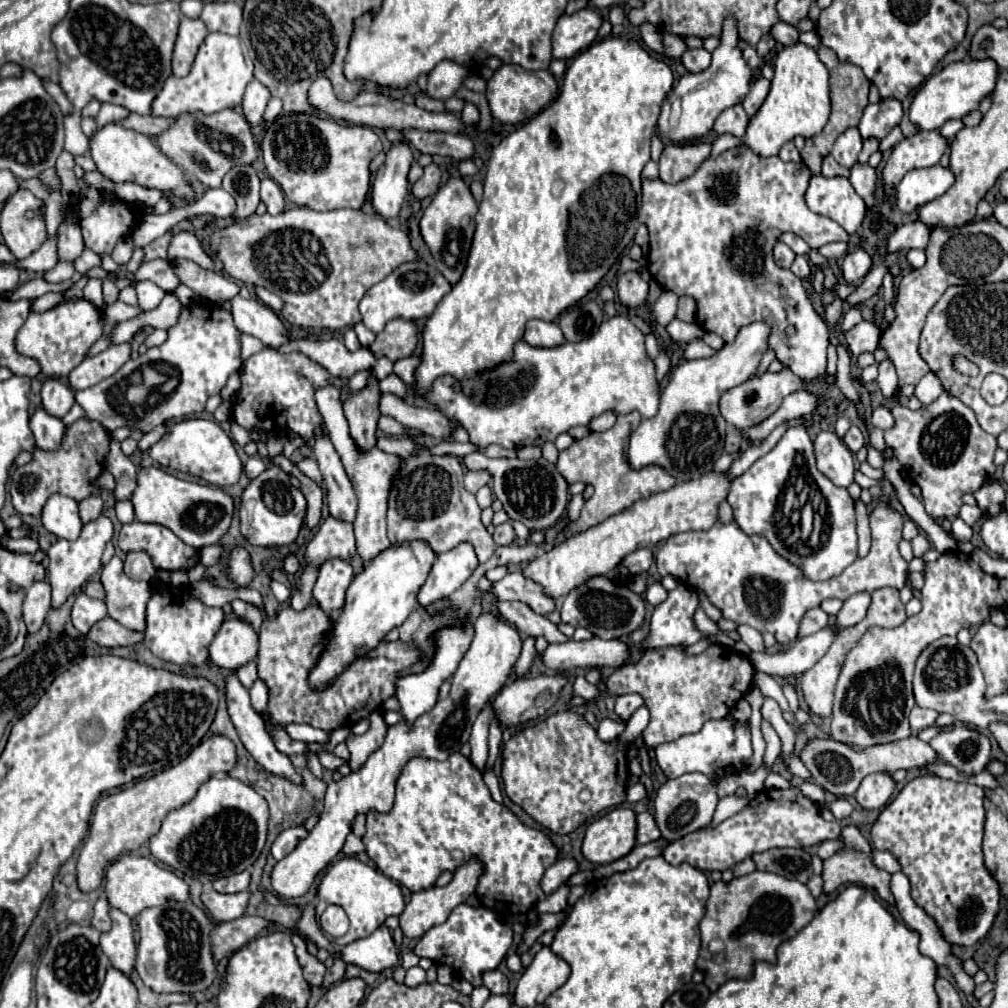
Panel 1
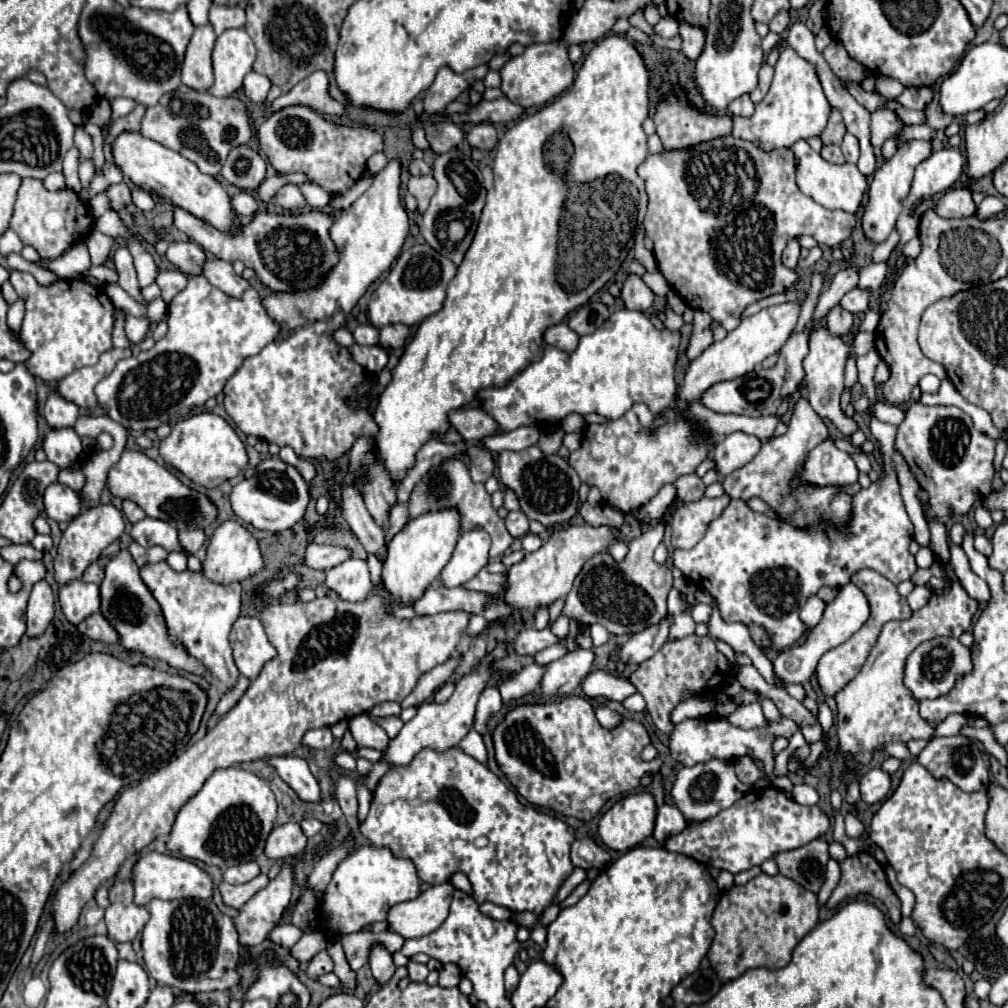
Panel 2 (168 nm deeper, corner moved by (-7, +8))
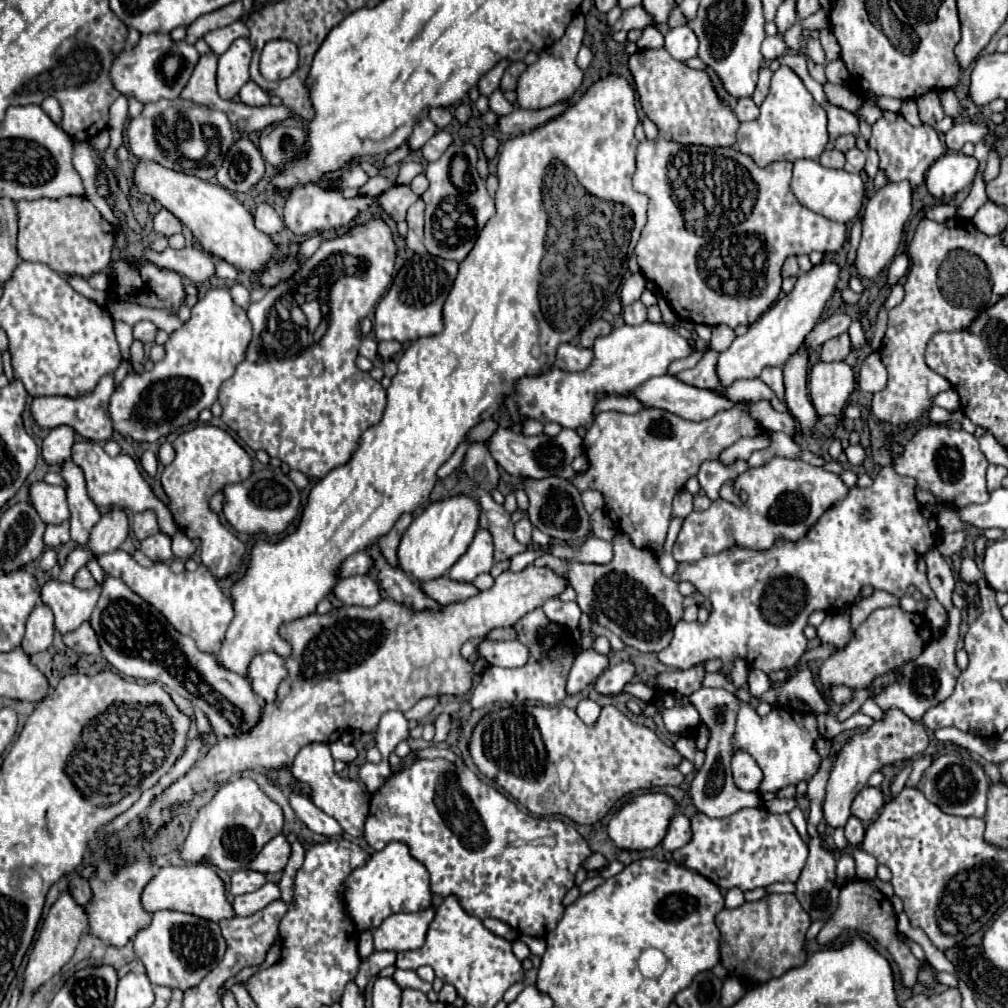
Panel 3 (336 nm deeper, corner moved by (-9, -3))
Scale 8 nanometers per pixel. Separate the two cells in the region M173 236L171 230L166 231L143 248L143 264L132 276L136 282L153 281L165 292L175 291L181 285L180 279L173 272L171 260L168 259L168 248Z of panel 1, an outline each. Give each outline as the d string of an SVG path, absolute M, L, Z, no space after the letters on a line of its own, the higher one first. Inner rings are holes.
M171 230L166 231L164 235L161 235L161 237L149 243L149 245L146 245L143 248L144 251L143 263L148 263L149 261L153 261L156 259L171 262L171 260L168 259L168 248L169 244L171 244L173 236L174 233L172 233Z
M156 259L143 263L133 274L132 278L138 281L153 281L165 292L172 292L181 285L180 279L173 272L172 263Z

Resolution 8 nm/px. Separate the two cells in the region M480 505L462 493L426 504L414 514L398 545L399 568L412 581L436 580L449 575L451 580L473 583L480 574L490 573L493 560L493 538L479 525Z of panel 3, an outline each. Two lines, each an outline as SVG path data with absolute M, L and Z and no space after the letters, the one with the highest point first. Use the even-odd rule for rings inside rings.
M462 493L426 504L414 514L410 526L400 539L397 549L399 568L412 581L419 583L449 575L450 568L466 553L479 530L479 519L480 505Z
M479 528L466 553L450 568L449 577L456 582L473 583L480 574L490 573L494 564L492 535Z

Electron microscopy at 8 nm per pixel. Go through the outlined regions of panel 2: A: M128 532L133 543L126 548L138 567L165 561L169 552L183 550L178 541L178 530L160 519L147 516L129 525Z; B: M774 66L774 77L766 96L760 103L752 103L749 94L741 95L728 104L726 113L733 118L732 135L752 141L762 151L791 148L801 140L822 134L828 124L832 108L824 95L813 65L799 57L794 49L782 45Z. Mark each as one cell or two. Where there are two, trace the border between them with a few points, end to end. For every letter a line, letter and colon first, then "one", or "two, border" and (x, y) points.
A: two, border (133, 541), (135, 540), (144, 547), (159, 545), (168, 552)
B: two, border (755, 104), (753, 113), (749, 116), (734, 115), (732, 117)

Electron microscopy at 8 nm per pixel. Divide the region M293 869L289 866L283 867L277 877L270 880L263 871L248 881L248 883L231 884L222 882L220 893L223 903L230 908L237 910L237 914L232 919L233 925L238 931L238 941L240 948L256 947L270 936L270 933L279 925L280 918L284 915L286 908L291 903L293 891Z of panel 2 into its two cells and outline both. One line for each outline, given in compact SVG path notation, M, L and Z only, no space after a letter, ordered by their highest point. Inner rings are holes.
M289 866L283 867L277 877L272 879L268 886L258 891L252 899L248 900L232 919L233 925L238 931L238 941L240 948L256 947L270 936L270 933L279 925L280 918L284 915L286 908L291 903L293 891L293 869Z
M261 871L258 876L248 881L248 883L231 884L222 882L219 890L222 894L223 903L230 908L233 907L235 910L240 910L258 891L268 886L270 881L267 874Z

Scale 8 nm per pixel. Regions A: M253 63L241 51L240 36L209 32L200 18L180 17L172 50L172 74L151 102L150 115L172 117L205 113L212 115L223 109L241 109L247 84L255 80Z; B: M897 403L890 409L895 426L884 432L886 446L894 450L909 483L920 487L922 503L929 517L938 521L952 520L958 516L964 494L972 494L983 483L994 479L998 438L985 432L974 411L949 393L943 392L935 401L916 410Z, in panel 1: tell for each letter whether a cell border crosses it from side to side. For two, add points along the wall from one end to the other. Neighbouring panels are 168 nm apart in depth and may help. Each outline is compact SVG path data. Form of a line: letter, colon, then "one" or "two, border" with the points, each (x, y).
A: two, border (210, 32), (198, 46), (188, 72), (182, 76), (172, 74)
B: one

